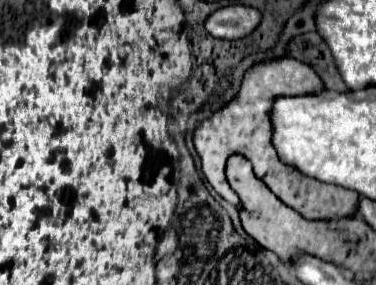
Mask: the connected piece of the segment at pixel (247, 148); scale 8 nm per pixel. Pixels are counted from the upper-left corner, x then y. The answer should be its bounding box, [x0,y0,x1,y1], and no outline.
[194,57,360,221]

